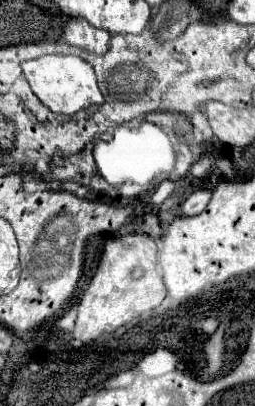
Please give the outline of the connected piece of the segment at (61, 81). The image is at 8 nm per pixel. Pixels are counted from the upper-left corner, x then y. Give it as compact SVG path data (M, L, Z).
M43 55L21 63L23 75L29 81L37 99L57 115L75 115L91 105L101 105L103 95L97 87L93 67L77 55Z

